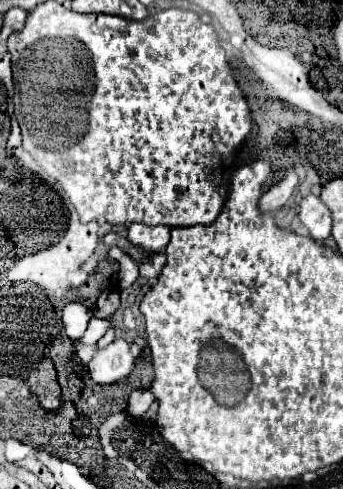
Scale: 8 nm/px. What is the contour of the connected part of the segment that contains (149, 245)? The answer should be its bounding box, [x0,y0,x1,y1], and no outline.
[129,223,171,253]

